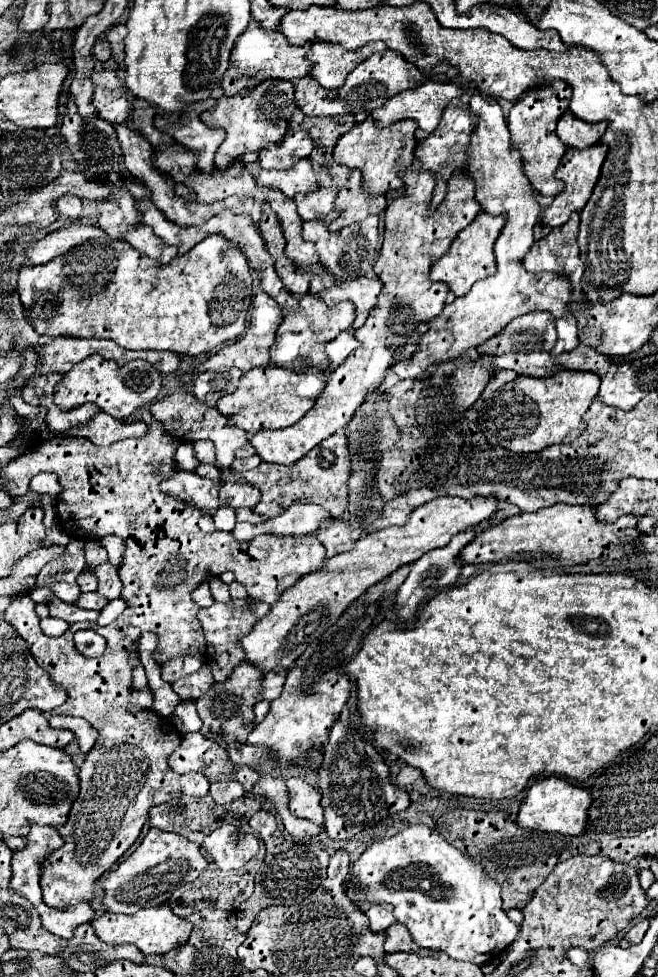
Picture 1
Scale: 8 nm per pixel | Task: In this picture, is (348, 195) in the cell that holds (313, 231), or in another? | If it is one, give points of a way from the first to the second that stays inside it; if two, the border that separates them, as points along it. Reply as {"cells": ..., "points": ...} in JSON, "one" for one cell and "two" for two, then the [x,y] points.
{"cells":"two","points":[[327,224],[327,228],[331,232],[336,232],[352,223],[363,221],[369,216],[379,215]]}

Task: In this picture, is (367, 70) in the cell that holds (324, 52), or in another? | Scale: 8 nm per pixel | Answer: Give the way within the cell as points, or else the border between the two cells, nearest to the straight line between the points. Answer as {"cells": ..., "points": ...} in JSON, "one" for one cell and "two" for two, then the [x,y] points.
{"cells":"two","points":[[340,89],[340,87],[344,86],[347,76],[360,63],[362,63],[362,61],[369,59],[375,52],[382,52],[386,50]]}

